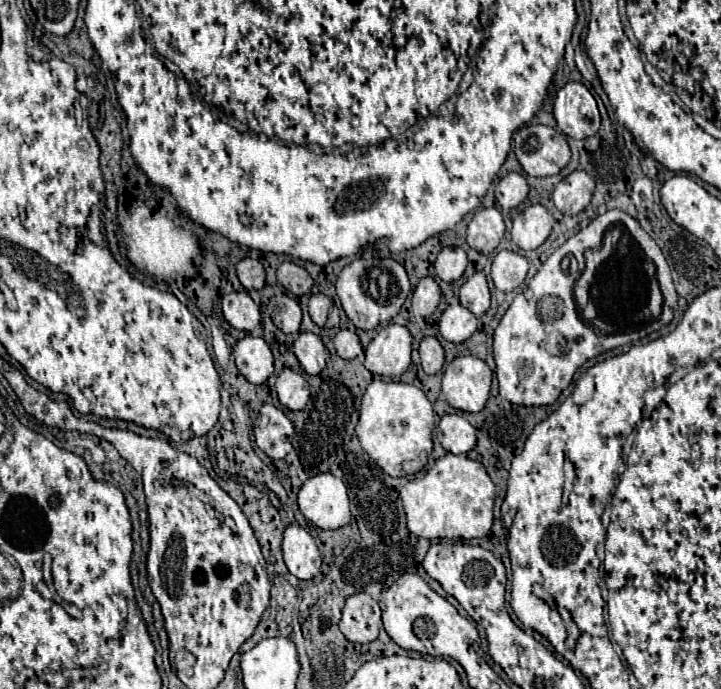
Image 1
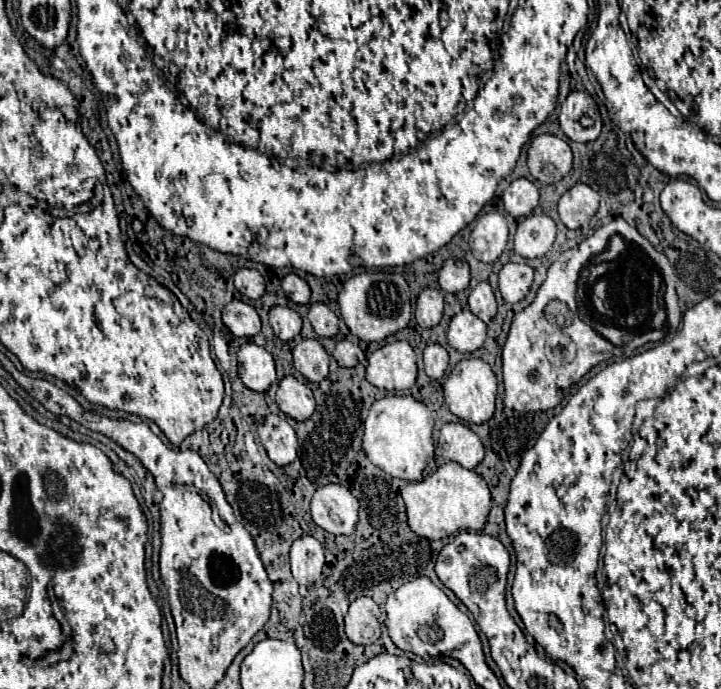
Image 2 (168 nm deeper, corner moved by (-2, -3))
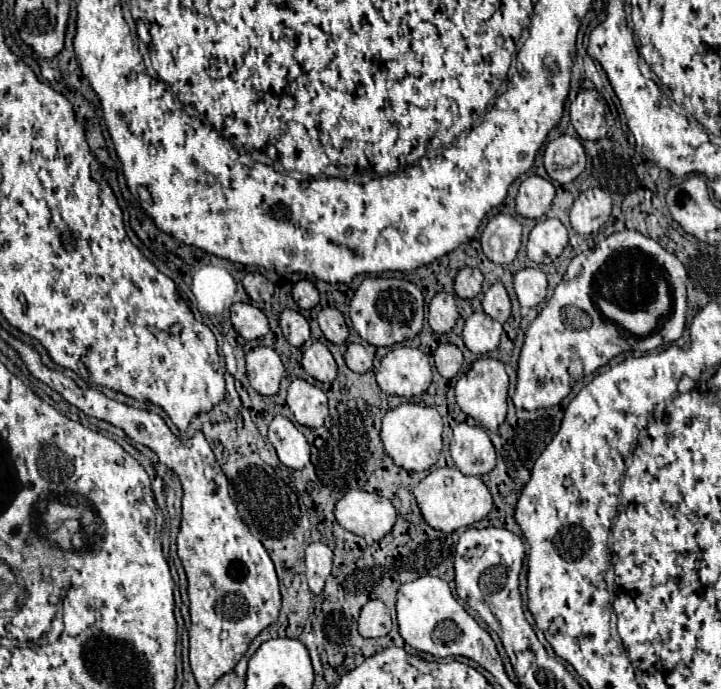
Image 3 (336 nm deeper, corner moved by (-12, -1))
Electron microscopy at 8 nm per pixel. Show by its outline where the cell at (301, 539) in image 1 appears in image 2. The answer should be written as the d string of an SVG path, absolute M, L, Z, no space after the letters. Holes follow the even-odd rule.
M302 535L290 549L290 565L294 579L304 587L312 587L324 567L322 545L312 535Z

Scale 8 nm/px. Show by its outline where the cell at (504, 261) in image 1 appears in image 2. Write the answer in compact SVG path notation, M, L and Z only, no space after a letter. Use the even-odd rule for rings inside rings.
M506 263L500 271L500 293L502 299L508 305L514 305L526 297L530 291L532 279L534 279L534 269L530 265L518 265L518 263Z

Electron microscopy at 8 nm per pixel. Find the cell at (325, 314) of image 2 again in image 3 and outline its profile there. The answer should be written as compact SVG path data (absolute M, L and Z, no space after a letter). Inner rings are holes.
M324 307L320 313L318 313L318 323L320 323L320 329L324 333L324 337L336 345L344 343L346 337L348 337L348 327L346 327L346 321L342 317L342 313L334 307Z

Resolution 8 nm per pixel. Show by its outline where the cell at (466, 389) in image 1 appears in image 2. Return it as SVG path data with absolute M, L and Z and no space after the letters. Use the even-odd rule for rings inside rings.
M478 357L462 359L452 369L452 373L444 383L444 401L448 403L448 409L462 421L476 425L486 423L494 415L494 401L496 401L496 375L490 369L490 365Z

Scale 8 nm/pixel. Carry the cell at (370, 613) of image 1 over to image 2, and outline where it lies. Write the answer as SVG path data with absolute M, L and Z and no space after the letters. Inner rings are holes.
M358 597L350 603L346 615L346 635L354 645L376 643L382 633L380 607L370 597Z

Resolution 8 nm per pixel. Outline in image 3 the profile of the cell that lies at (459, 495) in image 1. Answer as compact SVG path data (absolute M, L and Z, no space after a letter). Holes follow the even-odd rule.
M442 467L428 473L414 489L414 497L418 501L424 521L432 529L438 529L444 533L452 533L460 527L474 525L494 509L492 493L486 487L486 483L480 477L470 477L460 473L456 467Z

